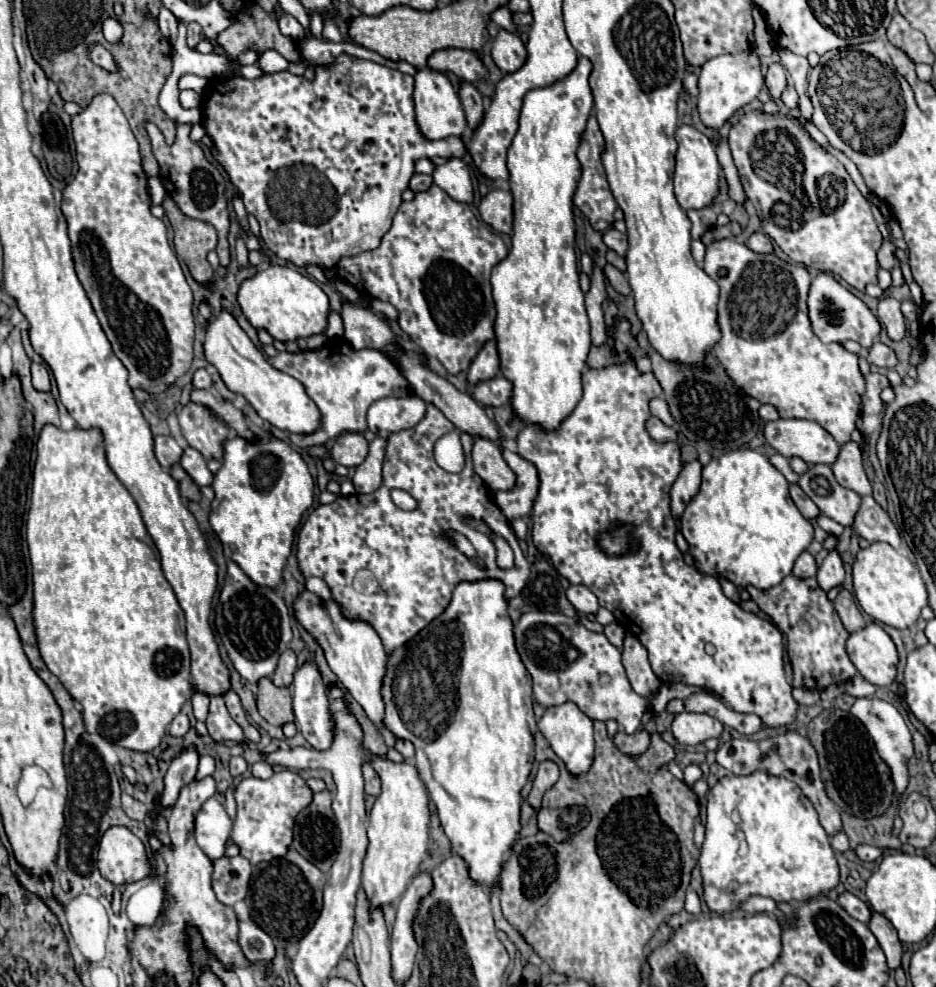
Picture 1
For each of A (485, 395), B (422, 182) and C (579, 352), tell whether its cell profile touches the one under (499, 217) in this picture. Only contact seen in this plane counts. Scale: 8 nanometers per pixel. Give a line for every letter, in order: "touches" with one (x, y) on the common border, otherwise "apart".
A: apart
B: apart
C: touches (512, 211)

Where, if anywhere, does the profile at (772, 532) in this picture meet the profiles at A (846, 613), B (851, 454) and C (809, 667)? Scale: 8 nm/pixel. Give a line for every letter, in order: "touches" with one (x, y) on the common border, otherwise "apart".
A: apart
B: apart
C: touches (770, 588)

